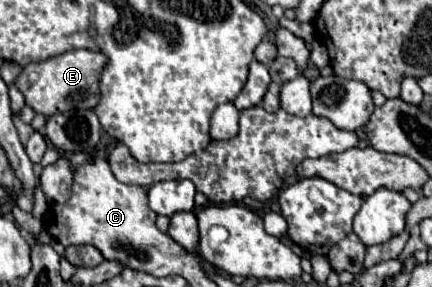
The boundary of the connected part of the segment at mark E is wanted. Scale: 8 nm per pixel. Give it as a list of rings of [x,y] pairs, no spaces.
[[[71,50],[53,58],[47,58],[45,62],[33,62],[23,68],[19,74],[17,88],[25,96],[25,104],[29,104],[35,112],[41,112],[45,116],[81,108],[91,110],[99,104],[101,90],[99,90],[99,76],[107,64],[107,56],[103,52],[95,50]]]

